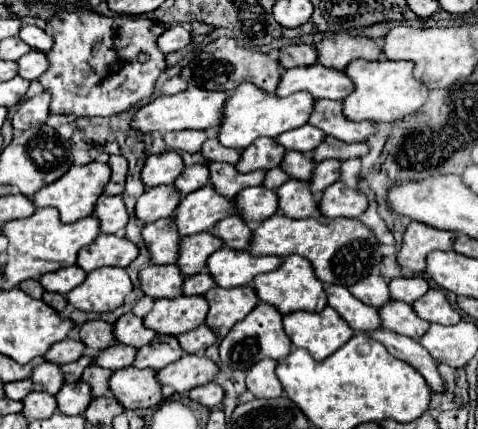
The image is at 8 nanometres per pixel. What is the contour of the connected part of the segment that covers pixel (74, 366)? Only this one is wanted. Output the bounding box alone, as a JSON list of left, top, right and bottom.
[62,356,94,382]

